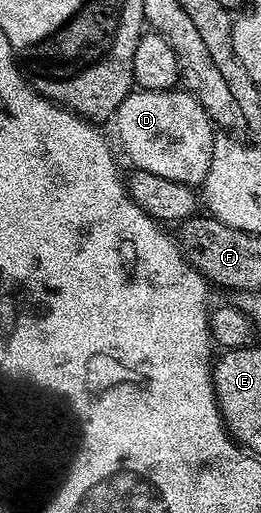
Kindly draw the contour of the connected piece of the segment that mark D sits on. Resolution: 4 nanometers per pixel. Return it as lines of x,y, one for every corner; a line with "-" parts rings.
178,87
167,91
131,91
115,114
117,137
125,144
133,169
151,171
163,179
200,186
211,167
215,126
199,99

